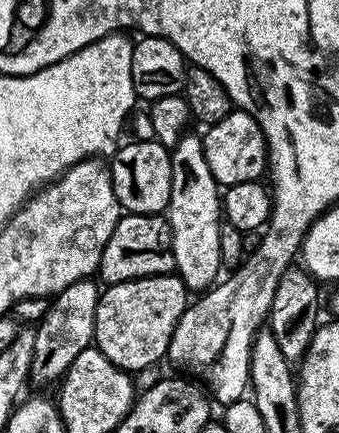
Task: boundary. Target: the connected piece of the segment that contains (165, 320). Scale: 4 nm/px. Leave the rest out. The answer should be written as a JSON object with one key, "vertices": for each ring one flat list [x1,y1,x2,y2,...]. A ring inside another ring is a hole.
{"vertices":[[177,273,157,274,151,278,137,278,107,285,98,295,93,345,112,364,127,372,146,370,149,366,156,365,161,358,163,361,167,357,172,332,188,305,188,297,186,298,186,296,188,296,187,286]]}

